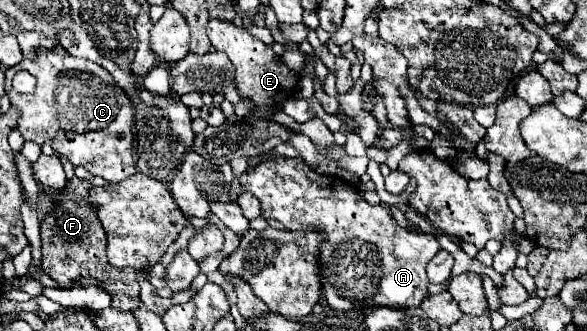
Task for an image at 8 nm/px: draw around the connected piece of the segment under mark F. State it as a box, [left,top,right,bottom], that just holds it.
[41,175,141,311]

